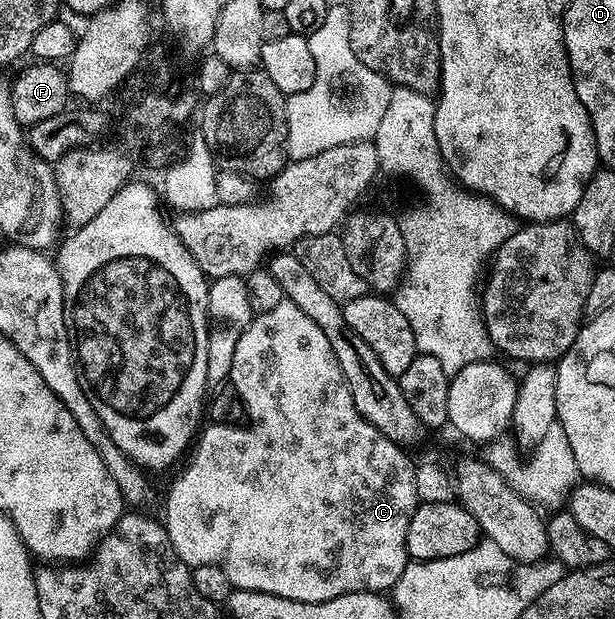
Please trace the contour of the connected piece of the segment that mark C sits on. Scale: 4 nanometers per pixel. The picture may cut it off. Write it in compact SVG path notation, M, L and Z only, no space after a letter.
M287 299L278 303L274 311L255 314L242 339L238 339L228 381L244 402L247 416L253 417L256 422L249 429L212 423L208 425L208 430L205 428L195 438L194 448L187 458L188 466L173 479L172 486L168 489L168 502L164 505L162 524L168 530L170 543L174 543L174 551L178 551L180 558L190 567L206 563L222 567L232 586L237 589L269 593L302 603L322 603L338 599L338 595L351 593L384 593L395 587L410 560L406 547L406 531L418 504L416 465L404 454L407 452L401 446L386 439L386 435L375 429L360 414L358 407L354 407L354 399L350 399L350 387L346 387L342 367L338 367L338 359L330 347L330 339L322 335L322 327L318 327L318 323L310 319L310 315L298 311L298 307L294 307L294 303Z

